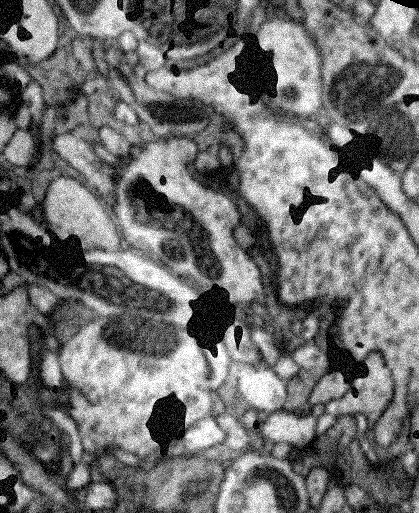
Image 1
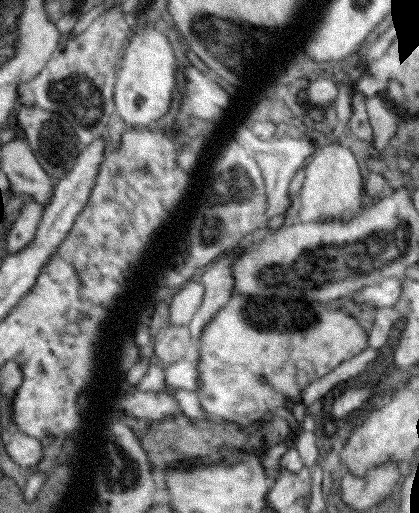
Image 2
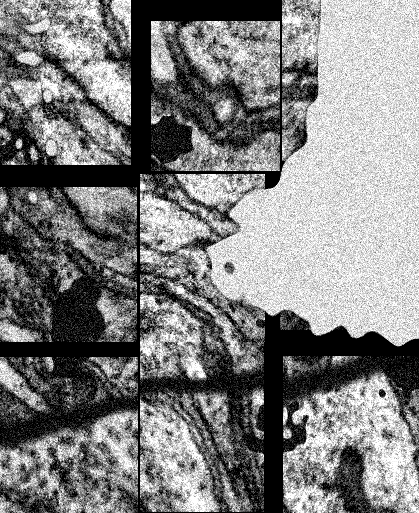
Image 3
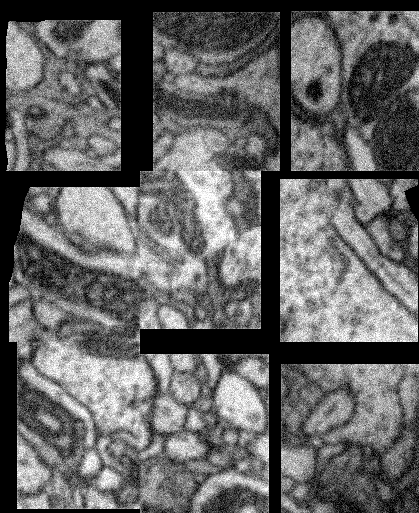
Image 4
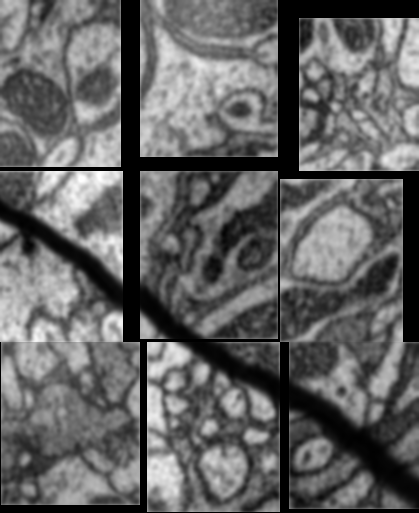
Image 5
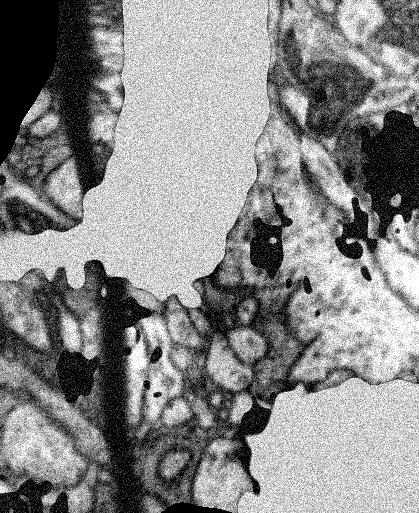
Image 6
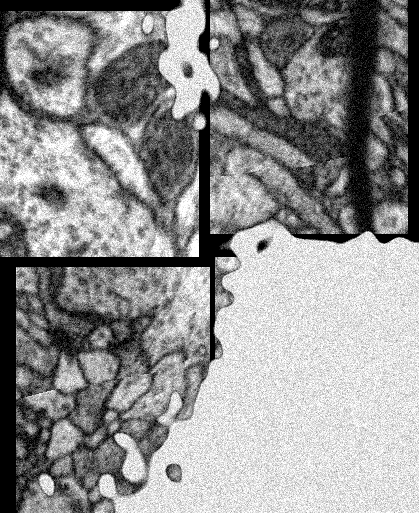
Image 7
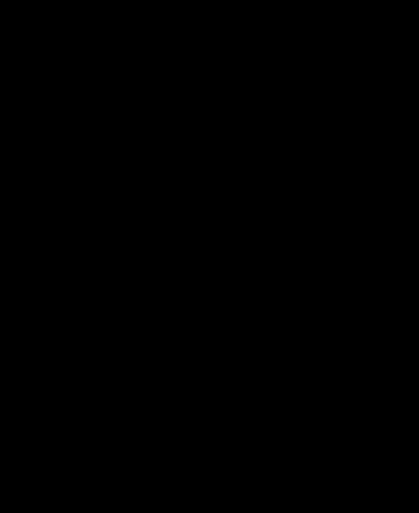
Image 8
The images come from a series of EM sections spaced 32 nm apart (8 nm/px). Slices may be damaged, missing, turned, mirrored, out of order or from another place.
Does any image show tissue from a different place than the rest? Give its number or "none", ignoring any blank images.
3

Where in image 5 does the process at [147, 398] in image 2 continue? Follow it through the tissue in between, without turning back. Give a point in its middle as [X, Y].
[232, 402]

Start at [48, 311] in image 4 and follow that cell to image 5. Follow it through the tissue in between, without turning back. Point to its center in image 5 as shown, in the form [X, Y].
[383, 319]

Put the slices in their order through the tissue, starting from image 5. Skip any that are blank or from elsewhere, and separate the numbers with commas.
5, 7, 6, 1, 4, 2

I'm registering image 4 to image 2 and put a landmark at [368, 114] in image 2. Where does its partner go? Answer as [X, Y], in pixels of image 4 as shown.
[15, 152]

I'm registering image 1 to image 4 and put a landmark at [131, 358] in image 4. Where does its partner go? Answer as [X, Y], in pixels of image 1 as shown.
[154, 354]

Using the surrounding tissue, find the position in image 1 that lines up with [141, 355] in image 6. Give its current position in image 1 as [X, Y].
[198, 373]

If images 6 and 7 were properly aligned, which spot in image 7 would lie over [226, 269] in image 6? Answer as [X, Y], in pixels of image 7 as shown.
[72, 293]

